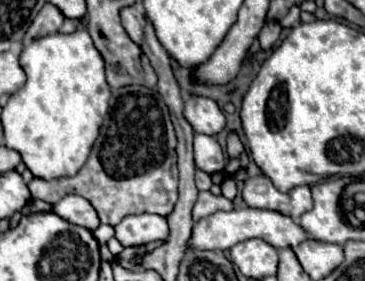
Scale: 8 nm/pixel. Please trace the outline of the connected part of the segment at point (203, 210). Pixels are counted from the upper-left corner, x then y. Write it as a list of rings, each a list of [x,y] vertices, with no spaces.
[[[204,192],[204,202],[194,208],[194,220],[210,216],[218,210],[232,210],[232,202],[224,196],[214,196],[212,192]]]

